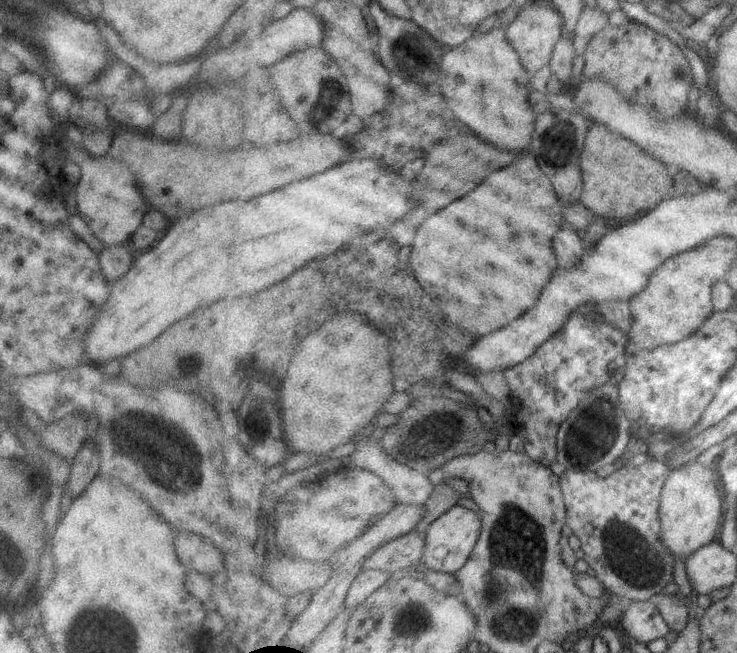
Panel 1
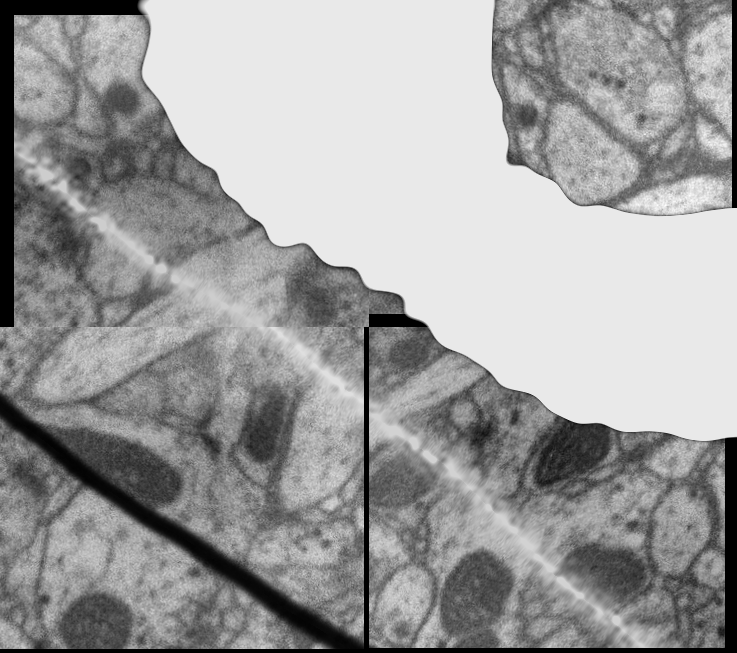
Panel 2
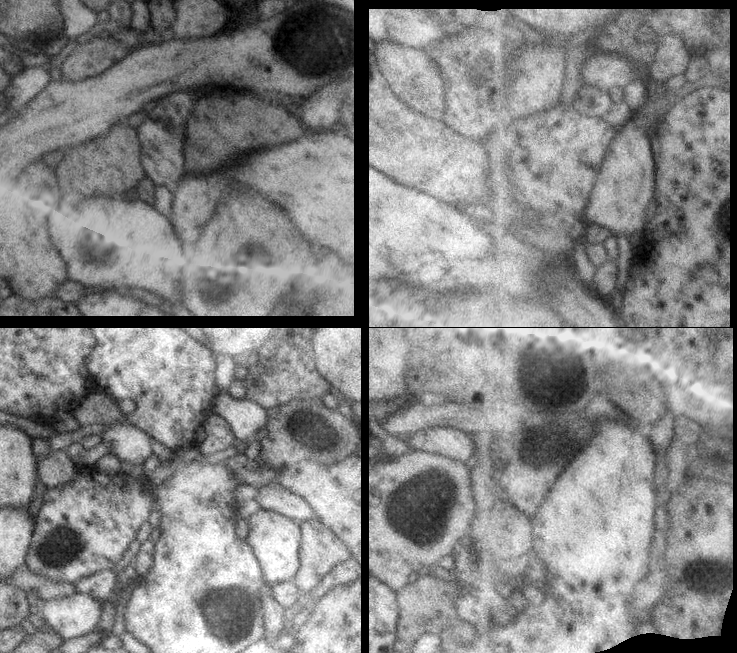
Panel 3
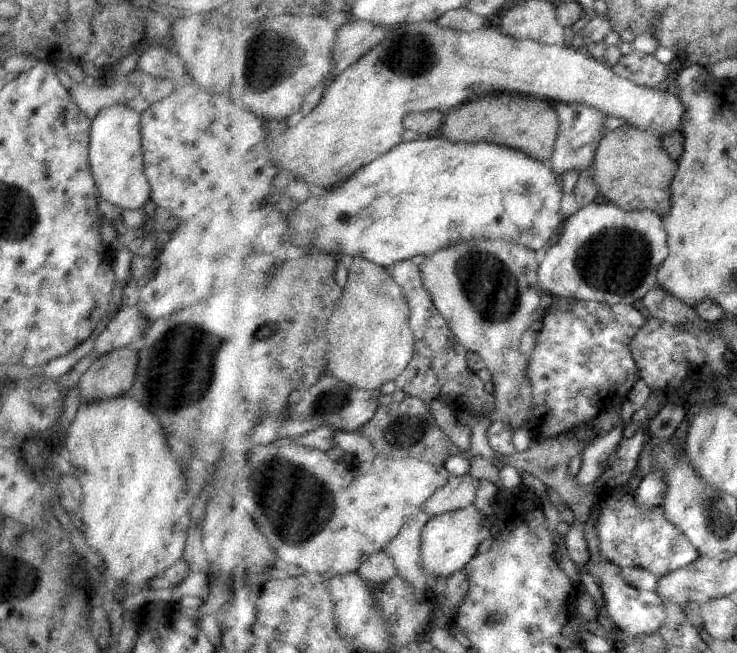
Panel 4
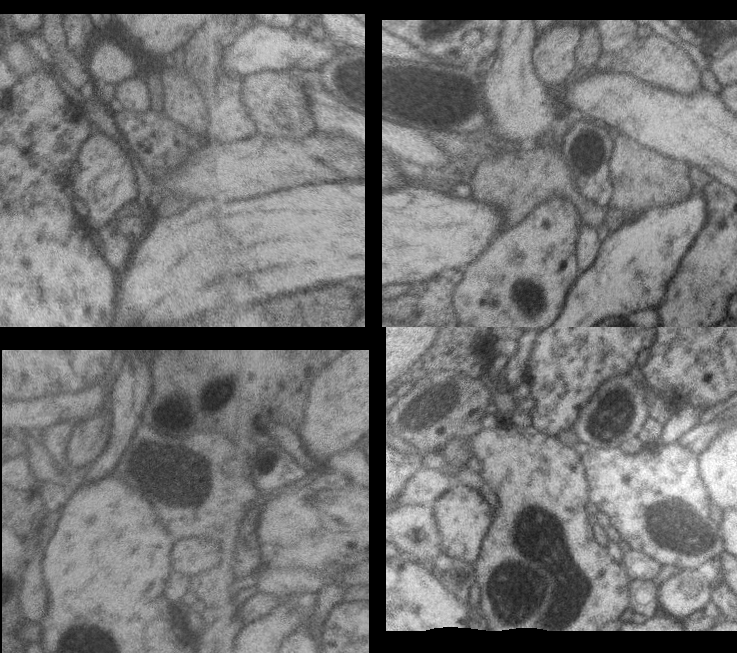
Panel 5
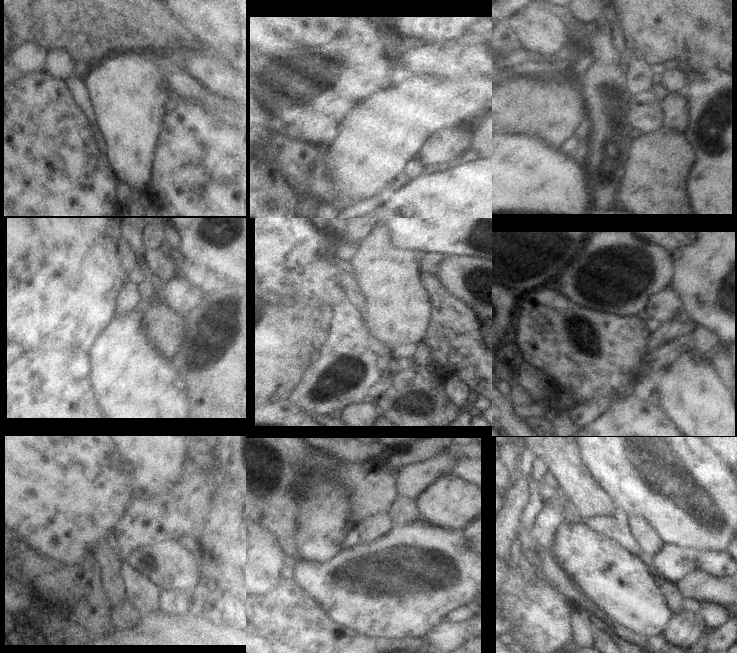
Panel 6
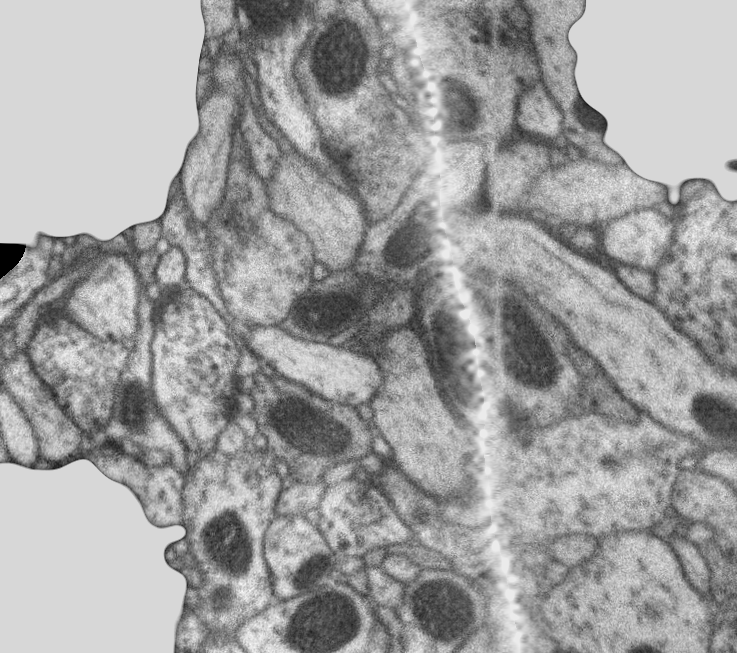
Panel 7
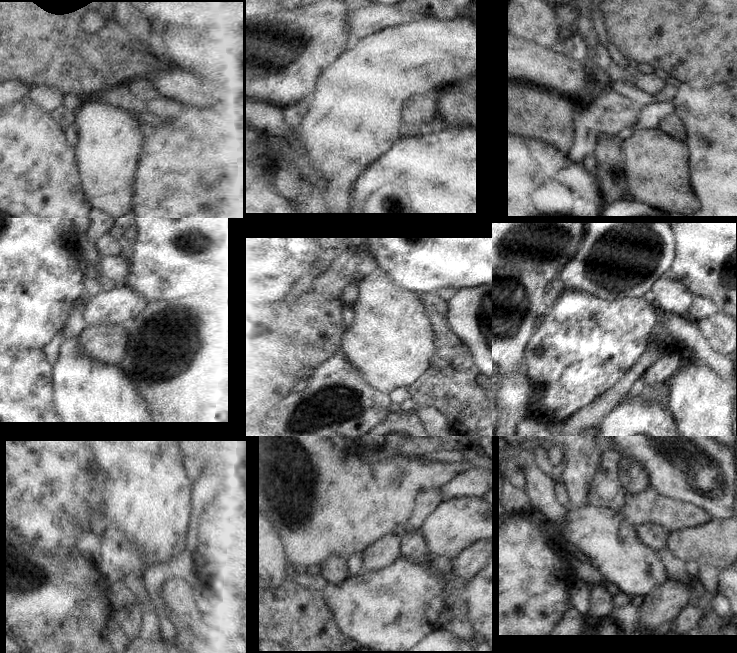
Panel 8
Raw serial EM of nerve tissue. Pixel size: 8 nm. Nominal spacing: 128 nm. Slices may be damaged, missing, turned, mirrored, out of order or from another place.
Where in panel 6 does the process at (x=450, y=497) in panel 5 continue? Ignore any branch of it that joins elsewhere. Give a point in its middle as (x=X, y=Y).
(x=454, y=500)

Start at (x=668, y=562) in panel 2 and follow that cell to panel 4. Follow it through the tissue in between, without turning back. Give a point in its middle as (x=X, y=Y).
(x=720, y=451)

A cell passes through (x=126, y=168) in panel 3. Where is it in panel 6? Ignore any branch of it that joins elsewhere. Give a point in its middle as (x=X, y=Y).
(x=656, y=188)

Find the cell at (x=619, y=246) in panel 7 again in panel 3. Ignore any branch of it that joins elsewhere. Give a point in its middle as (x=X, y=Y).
(x=625, y=187)

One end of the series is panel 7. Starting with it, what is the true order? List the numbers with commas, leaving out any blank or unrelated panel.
7, 2, 1, 5, 3, 4, 8, 6

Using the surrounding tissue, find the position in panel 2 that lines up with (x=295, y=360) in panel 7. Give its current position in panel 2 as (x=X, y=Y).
(x=419, y=394)

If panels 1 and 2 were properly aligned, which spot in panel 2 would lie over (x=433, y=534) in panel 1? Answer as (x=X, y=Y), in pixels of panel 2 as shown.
(x=389, y=591)

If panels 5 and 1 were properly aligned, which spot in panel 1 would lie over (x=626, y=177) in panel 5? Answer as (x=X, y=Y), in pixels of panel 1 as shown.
(x=605, y=173)

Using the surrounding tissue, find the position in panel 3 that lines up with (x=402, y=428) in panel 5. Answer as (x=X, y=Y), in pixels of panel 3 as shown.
(x=332, y=451)

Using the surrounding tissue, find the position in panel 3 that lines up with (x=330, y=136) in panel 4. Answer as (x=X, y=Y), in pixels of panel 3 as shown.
(x=408, y=147)

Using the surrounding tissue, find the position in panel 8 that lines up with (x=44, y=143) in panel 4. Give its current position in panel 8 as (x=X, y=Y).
(x=27, y=163)

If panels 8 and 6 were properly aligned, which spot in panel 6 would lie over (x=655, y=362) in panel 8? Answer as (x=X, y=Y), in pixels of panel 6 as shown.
(x=654, y=387)

